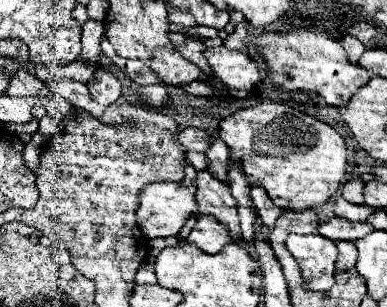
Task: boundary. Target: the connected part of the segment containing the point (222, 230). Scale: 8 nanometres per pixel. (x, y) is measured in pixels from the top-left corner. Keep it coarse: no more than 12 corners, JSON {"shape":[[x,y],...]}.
{"shape":[[201,214],[187,242],[217,254],[233,240],[225,226]]}

